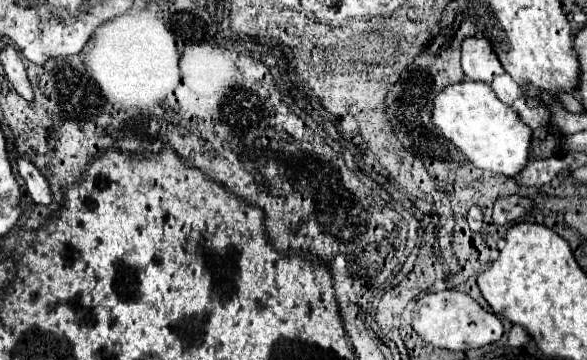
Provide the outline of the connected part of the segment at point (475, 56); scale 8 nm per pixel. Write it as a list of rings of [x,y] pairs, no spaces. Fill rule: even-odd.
[[[483,36],[465,38],[461,44],[461,66],[469,80],[491,84],[495,76],[505,74],[499,64],[495,52],[491,52],[491,44]]]

